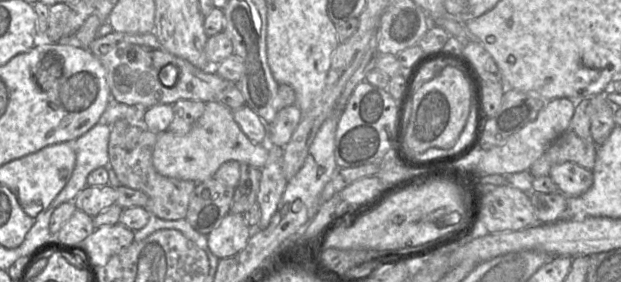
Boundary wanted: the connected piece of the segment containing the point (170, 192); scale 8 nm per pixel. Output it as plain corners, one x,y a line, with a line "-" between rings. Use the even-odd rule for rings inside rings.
118,120
110,125
110,137
108,144
109,166
114,170
121,186
140,190
148,196
148,204
145,209
150,214
163,220
185,219
191,193
196,183
188,180
179,180
160,175
152,163
152,153
160,133
154,133
144,129
137,146
129,151
125,149
125,134
130,124
125,120

